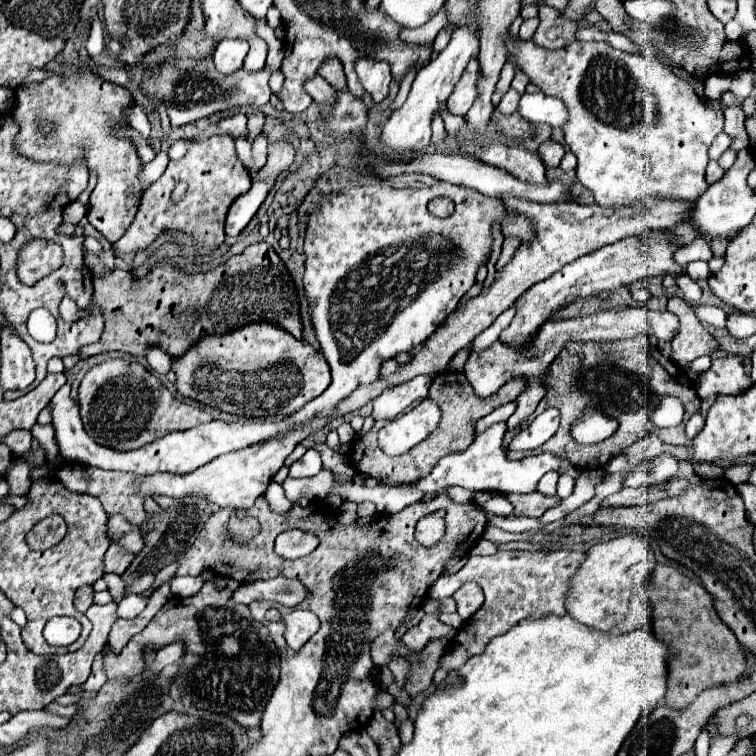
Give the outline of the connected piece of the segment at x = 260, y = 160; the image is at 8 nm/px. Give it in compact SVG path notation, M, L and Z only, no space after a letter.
M264 133L257 137L252 146L252 154L254 158L254 169L260 169L267 161L268 156L268 141Z

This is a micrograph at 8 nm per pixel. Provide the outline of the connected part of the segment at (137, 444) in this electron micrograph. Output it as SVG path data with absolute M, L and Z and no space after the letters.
M105 360L91 368L79 384L79 408L89 436L113 450L141 448L175 430L189 430L213 420L203 408L177 402L153 372L129 360Z

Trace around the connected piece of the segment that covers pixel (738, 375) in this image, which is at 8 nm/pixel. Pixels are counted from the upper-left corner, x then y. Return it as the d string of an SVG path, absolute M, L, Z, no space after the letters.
M737 355L712 360L711 367L697 380L696 391L703 400L711 395L737 395L751 388L751 378L745 374Z

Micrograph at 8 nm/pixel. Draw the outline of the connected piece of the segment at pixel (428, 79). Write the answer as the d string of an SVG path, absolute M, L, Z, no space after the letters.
M457 28L453 32L451 42L447 44L447 48L443 52L439 52L433 60L429 60L429 64L425 64L419 70L419 74L417 74L417 78L415 78L415 82L411 86L407 102L399 110L395 110L391 114L391 118L385 122L383 132L379 136L379 140L391 152L395 152L395 154L399 154L399 152L427 152L429 138L431 138L433 112L439 112L443 108L443 104L451 96L457 80L461 78L461 74L465 70L465 64L469 62L471 56L477 54L477 48L479 48L477 36L471 36L469 32L461 32Z

